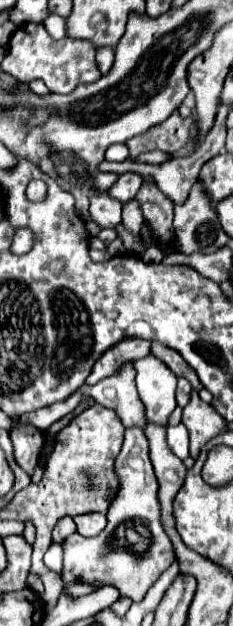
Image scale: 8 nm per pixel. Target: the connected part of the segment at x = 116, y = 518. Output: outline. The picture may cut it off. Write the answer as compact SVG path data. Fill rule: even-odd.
M140 428L125 430L123 448L115 458L115 474L119 488L107 512L105 530L93 538L85 538L75 532L61 544L65 552L63 584L89 584L95 588L109 584L115 586L121 596L141 602L159 574L171 566L175 554L173 544L161 524L161 504L157 500L159 484L149 460L147 438Z

